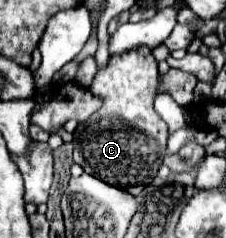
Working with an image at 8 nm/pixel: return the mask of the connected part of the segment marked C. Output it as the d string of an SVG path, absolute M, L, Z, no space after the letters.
M150 51L110 57L108 67L96 73L90 87L96 97L102 97L102 107L74 131L74 163L104 183L138 195L156 177L166 155L168 127L154 109L158 87L158 63Z

